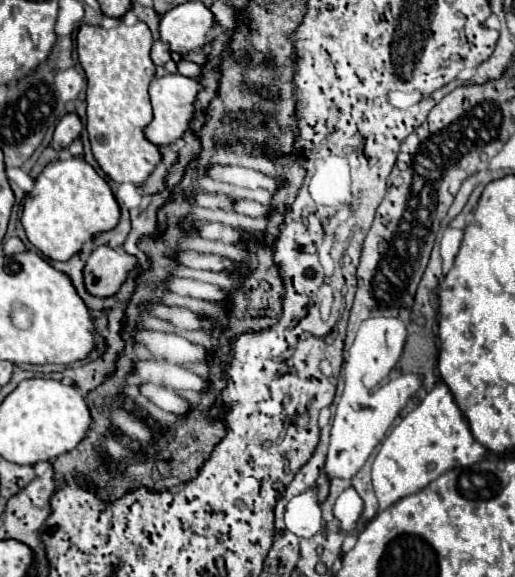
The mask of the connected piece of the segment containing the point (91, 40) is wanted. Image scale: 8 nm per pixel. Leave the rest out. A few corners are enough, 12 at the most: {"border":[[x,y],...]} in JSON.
{"border":[[82,24],[94,158],[142,186],[162,160],[150,28]]}

